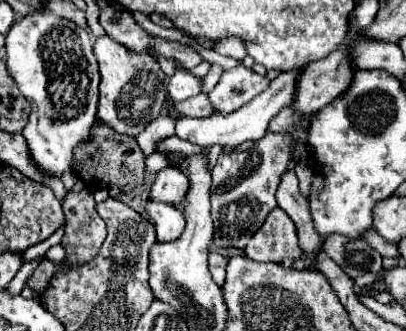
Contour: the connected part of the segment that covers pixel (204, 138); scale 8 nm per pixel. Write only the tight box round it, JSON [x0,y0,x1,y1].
[175,70,299,148]

